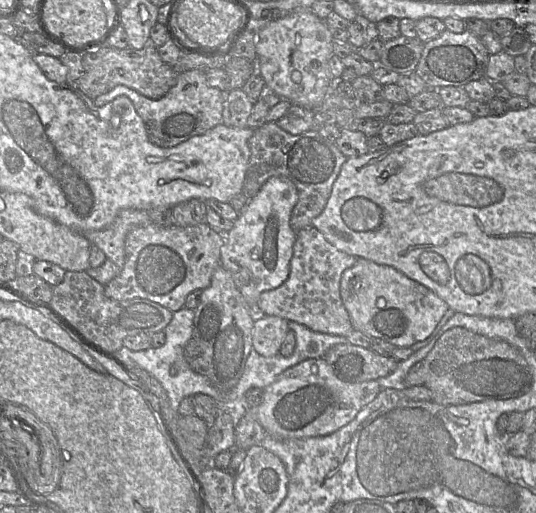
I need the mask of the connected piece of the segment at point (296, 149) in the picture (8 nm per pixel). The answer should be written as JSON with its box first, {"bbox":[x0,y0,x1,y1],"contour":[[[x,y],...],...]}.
{"bbox":[242,122,347,232],"contour":[[[265,122],[253,131],[249,139],[250,157],[245,173],[242,194],[252,199],[271,177],[291,180],[297,188],[298,200],[291,212],[290,224],[296,232],[311,225],[312,220],[325,208],[332,185],[347,157],[334,142],[311,129],[299,135],[281,129],[276,122]]]}

